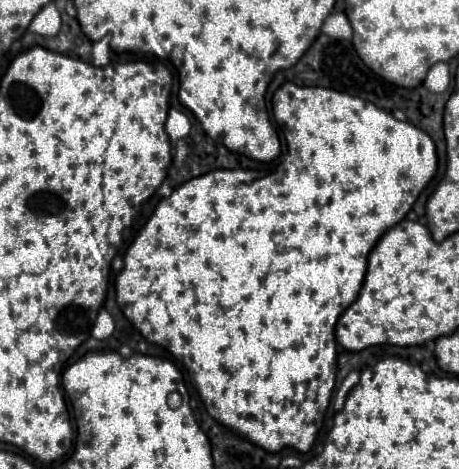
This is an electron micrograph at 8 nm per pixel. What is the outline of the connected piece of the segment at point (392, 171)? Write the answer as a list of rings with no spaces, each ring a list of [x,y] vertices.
[[[285,83],[273,97],[273,115],[277,125],[283,129],[287,141],[287,153],[279,159],[279,165],[267,177],[247,181],[245,171],[239,169],[217,169],[207,175],[195,177],[181,187],[177,187],[171,197],[163,199],[153,217],[145,223],[133,245],[125,253],[125,267],[117,275],[117,303],[123,315],[141,331],[149,343],[157,343],[171,351],[171,355],[187,367],[195,379],[195,387],[205,403],[207,413],[225,427],[235,429],[251,443],[263,447],[269,453],[281,453],[283,449],[293,449],[297,453],[307,453],[315,443],[319,429],[323,427],[323,417],[335,387],[337,373],[337,341],[335,323],[339,315],[357,299],[367,273],[367,257],[379,237],[401,223],[417,201],[419,193],[435,177],[437,153],[431,137],[411,123],[397,121],[391,113],[377,109],[373,103],[365,103],[359,97],[339,93],[325,87],[297,87]]]

